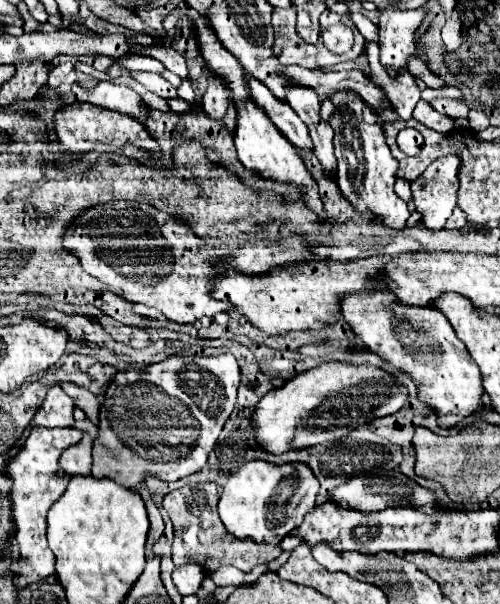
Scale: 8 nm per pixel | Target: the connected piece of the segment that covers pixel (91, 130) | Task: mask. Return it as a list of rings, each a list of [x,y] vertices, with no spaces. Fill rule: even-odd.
[[[79,102],[79,104],[69,106],[65,112],[59,112],[57,120],[55,120],[55,132],[57,132],[57,138],[63,142],[61,152],[69,152],[69,154],[91,152],[97,148],[97,144],[111,142],[111,140],[133,142],[139,148],[159,152],[159,144],[151,138],[151,134],[145,130],[145,126],[139,120],[125,116],[121,112],[113,112],[113,110],[107,110],[101,106],[93,106],[89,102]],[[75,120],[79,120],[79,122],[75,122]]]

